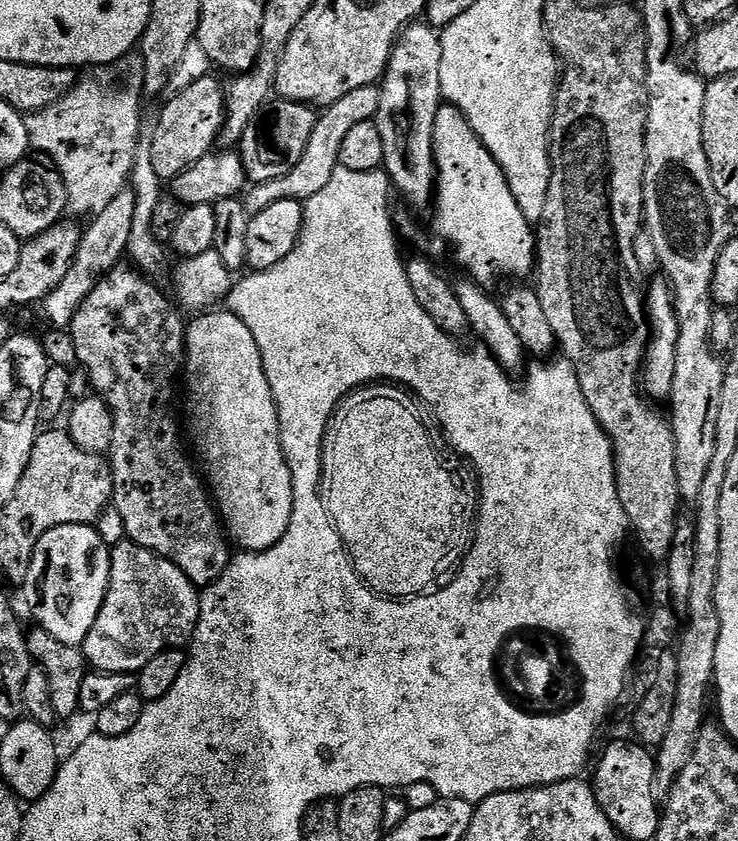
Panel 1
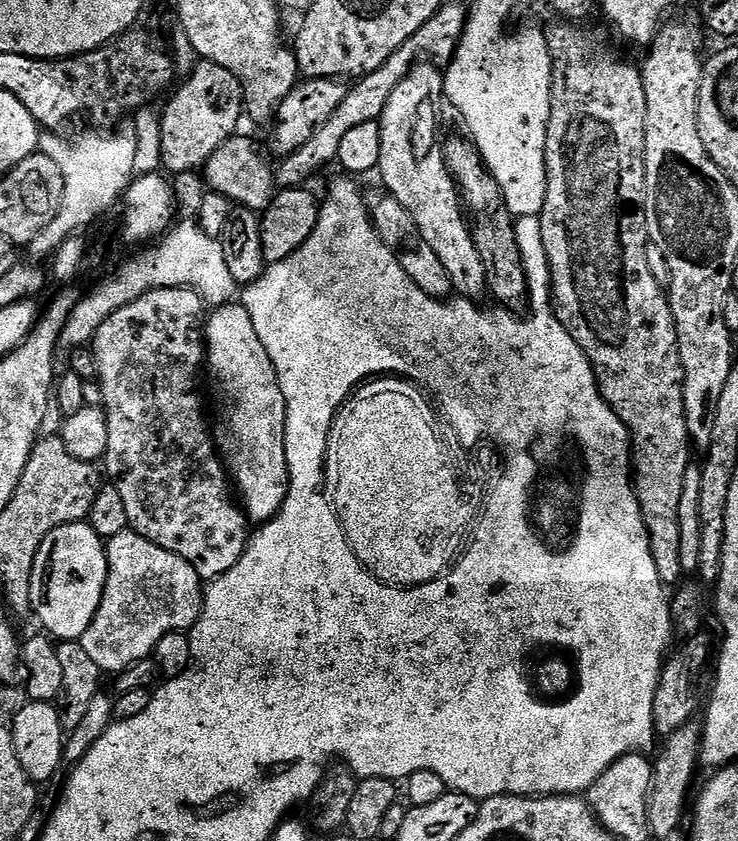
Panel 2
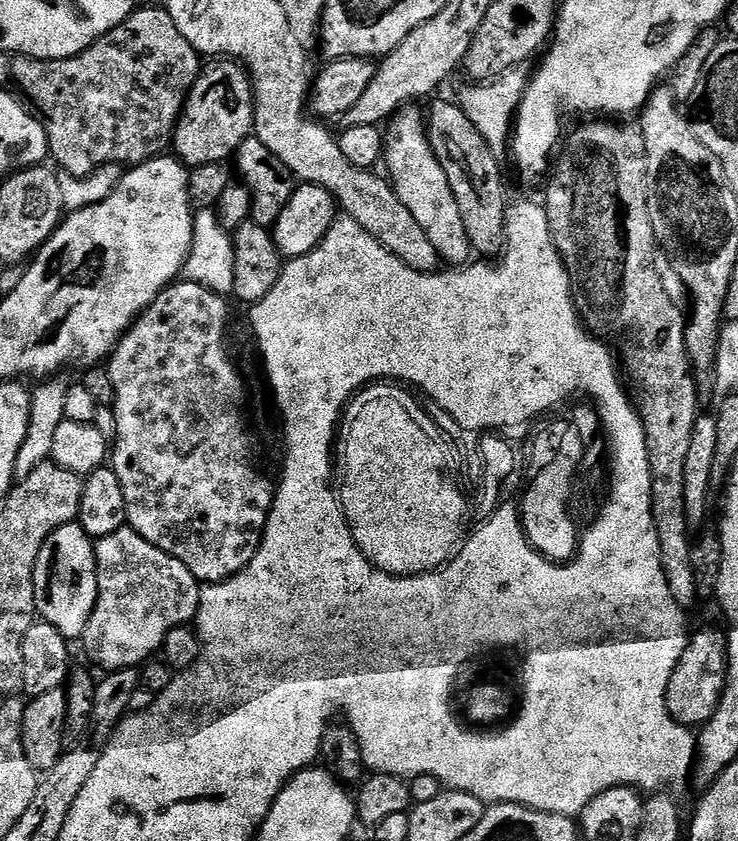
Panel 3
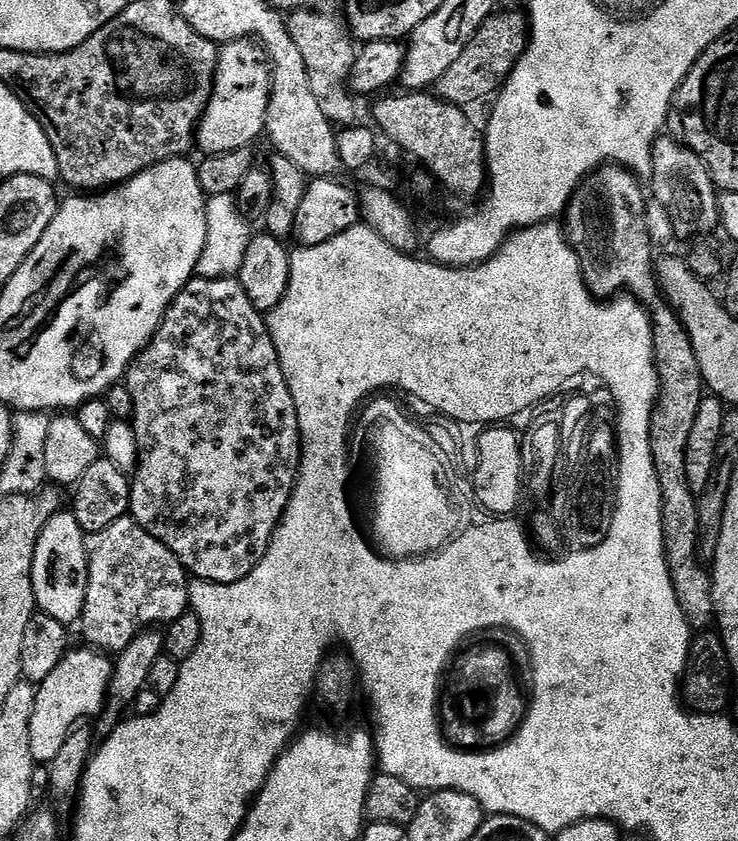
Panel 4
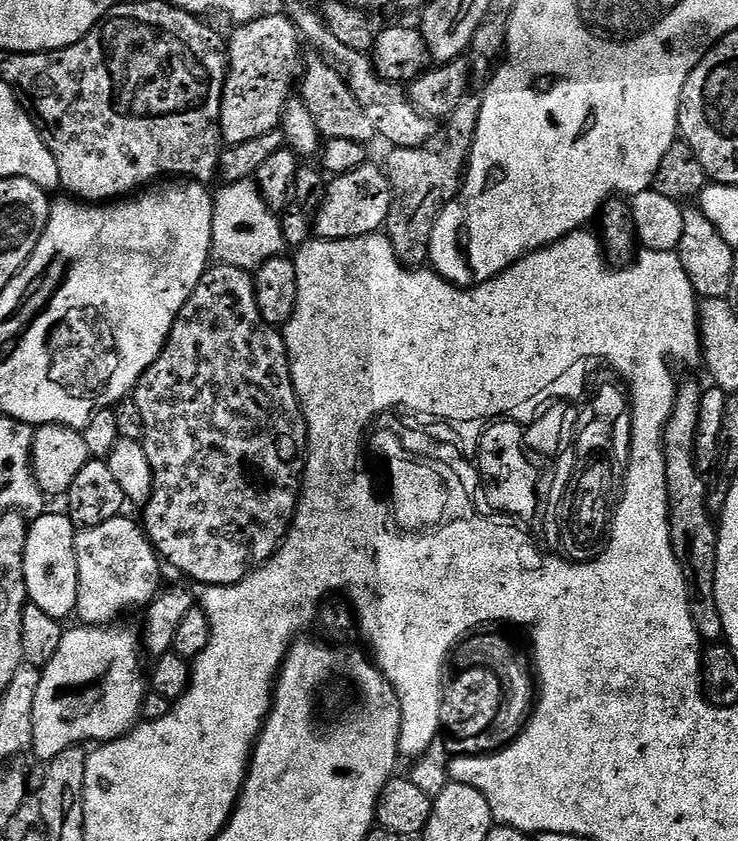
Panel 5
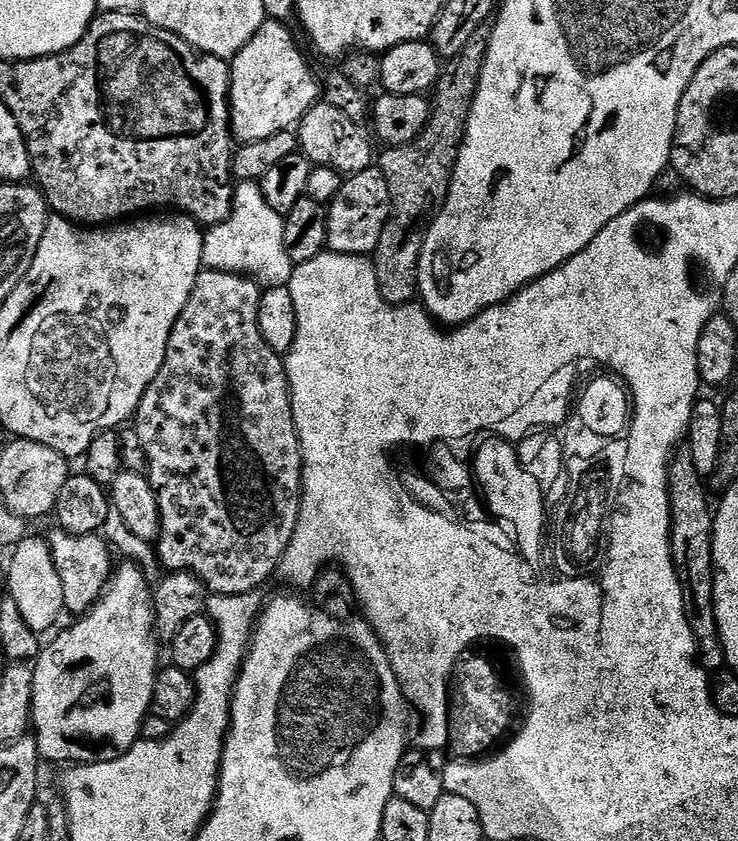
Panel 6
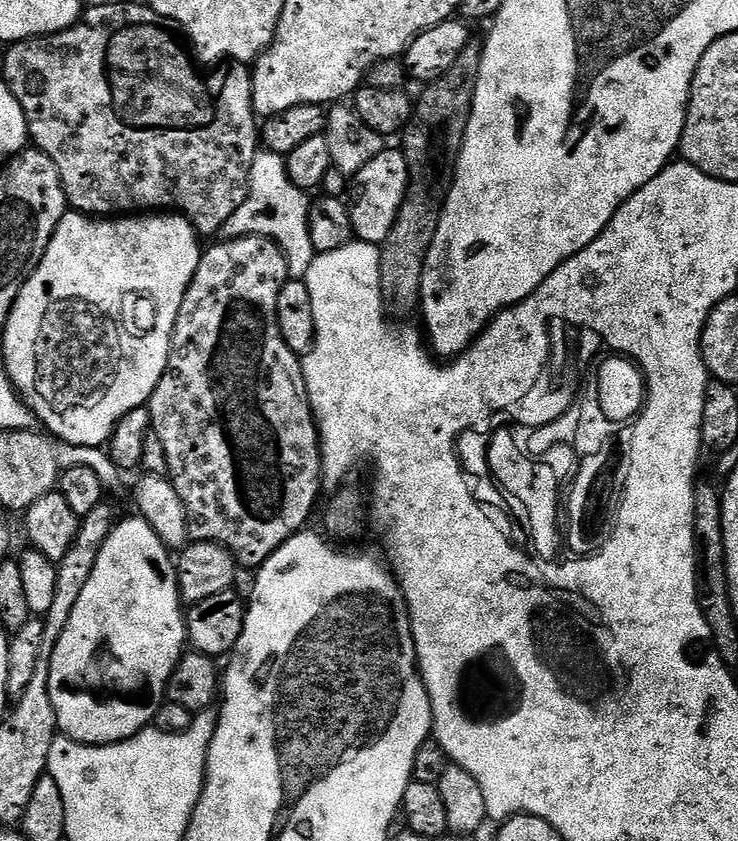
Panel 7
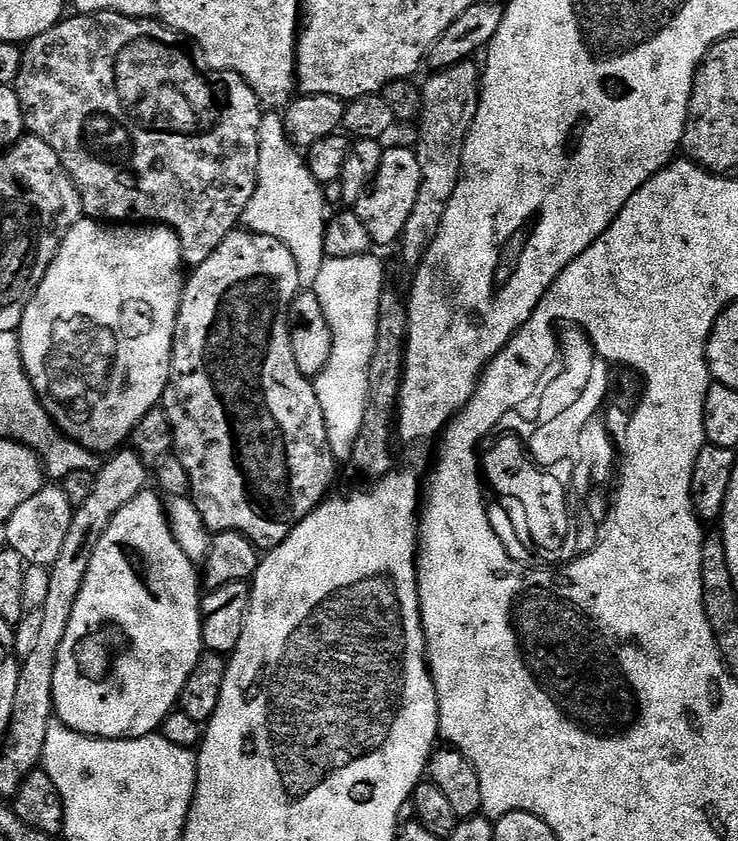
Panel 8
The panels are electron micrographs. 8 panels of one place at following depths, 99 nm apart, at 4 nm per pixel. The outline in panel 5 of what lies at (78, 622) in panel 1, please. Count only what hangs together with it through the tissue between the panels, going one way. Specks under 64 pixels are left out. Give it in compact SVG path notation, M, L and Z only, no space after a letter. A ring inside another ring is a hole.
M45 512L35 517L28 528L26 550L23 554L23 574L29 601L56 621L75 613L78 594L77 529L67 513Z

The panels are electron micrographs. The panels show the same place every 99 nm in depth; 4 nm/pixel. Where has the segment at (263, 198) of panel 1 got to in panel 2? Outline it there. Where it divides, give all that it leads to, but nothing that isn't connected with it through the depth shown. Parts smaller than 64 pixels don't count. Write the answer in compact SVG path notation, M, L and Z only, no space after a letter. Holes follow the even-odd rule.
M445 2L436 11L434 18L430 18L430 22L426 22L426 26L422 26L422 30L415 32L394 55L386 58L386 62L382 62L382 66L378 70L359 77L349 87L342 104L338 106L329 120L314 130L313 137L304 146L281 163L284 165L278 168L279 183L284 186L303 185L307 176L312 176L315 172L322 171L328 163L333 163L338 154L338 146L342 146L342 137L353 126L362 126L362 122L374 122L380 119L382 110L386 110L386 102L390 102L390 94L394 94L394 86L398 86L398 82L402 82L406 78L408 71L421 57L431 58L436 62L447 62L452 59L460 44L467 21L468 8L465 5Z

